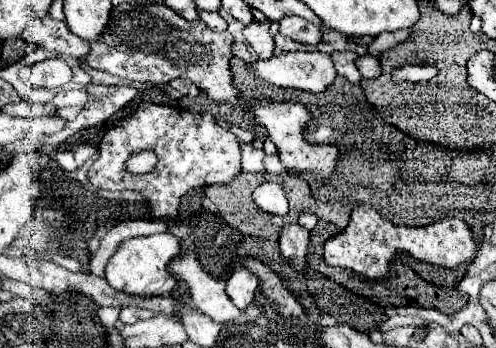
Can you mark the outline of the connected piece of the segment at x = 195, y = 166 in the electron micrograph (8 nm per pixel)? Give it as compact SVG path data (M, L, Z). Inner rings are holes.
M142 104L138 112L122 120L120 126L109 129L98 145L99 157L88 170L88 178L102 190L134 190L140 192L156 214L166 216L168 204L192 190L210 184L228 184L240 172L240 146L238 138L222 128L212 114L198 114L178 110L172 106ZM152 150L158 154L158 166L150 174L128 174L124 162L130 154Z

